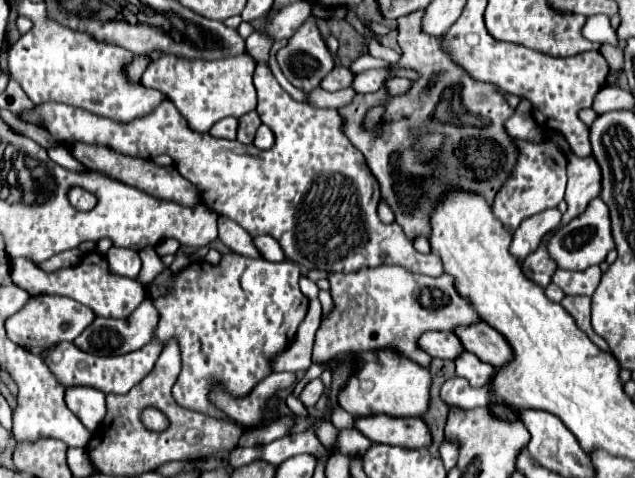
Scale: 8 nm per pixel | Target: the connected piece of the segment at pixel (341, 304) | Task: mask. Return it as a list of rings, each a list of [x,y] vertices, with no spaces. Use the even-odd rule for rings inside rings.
[[[381,265],[357,273],[331,273],[329,283],[335,309],[321,321],[312,352],[313,363],[329,361],[347,351],[395,347],[409,359],[428,367],[432,357],[417,348],[417,339],[425,331],[455,331],[457,327],[469,327],[483,321],[475,307],[457,293],[451,275],[427,277],[409,273],[397,265]]]

